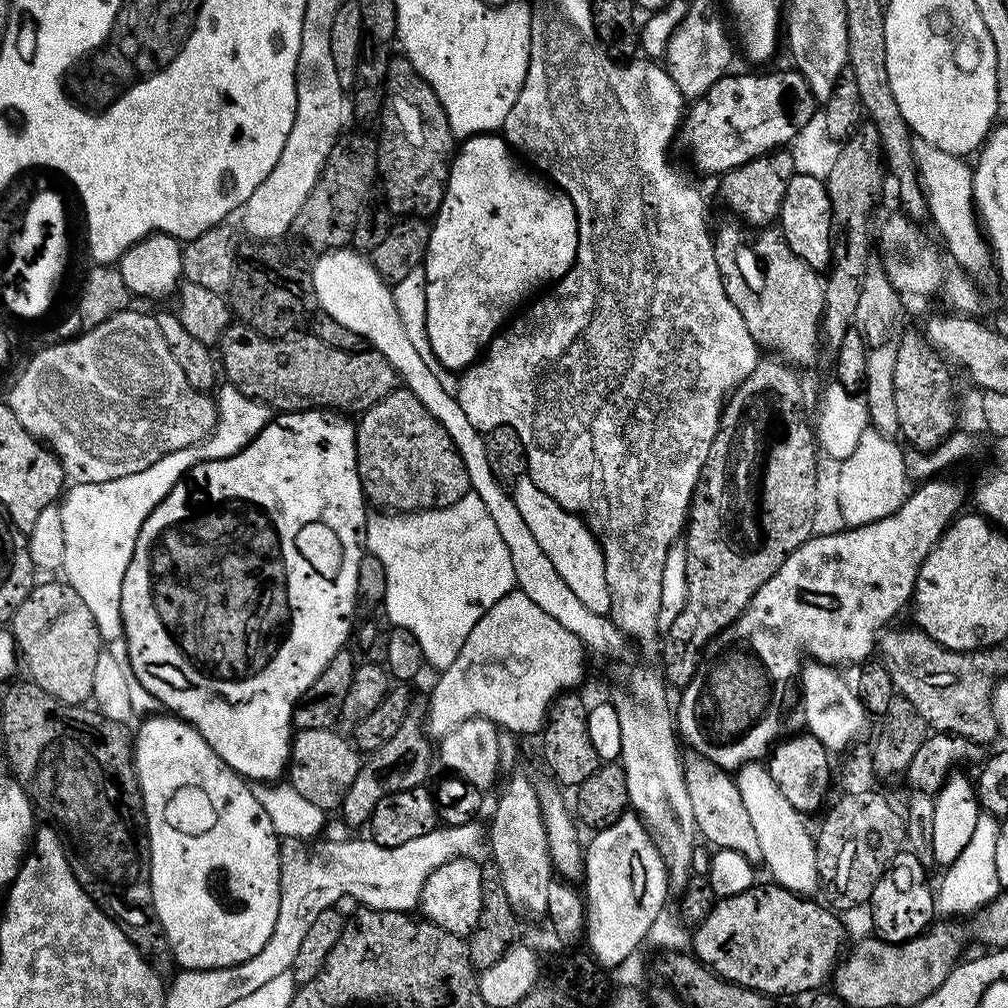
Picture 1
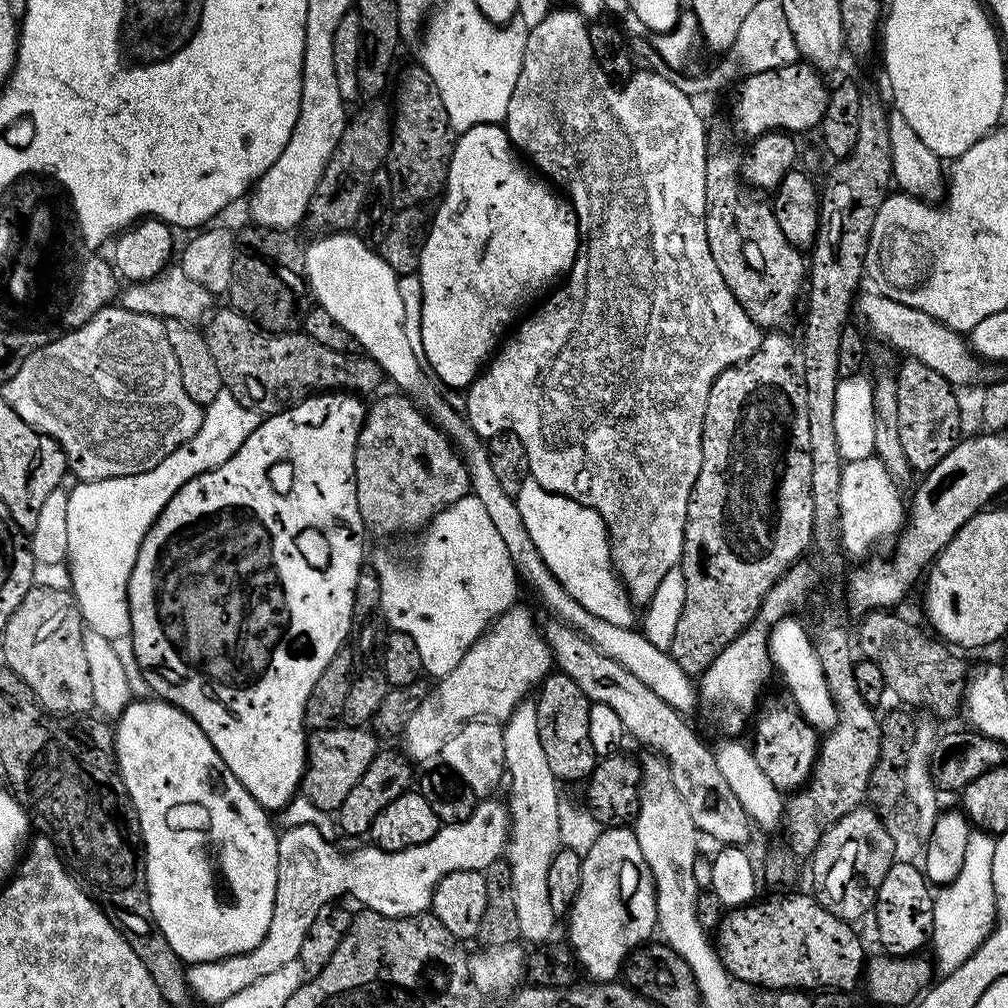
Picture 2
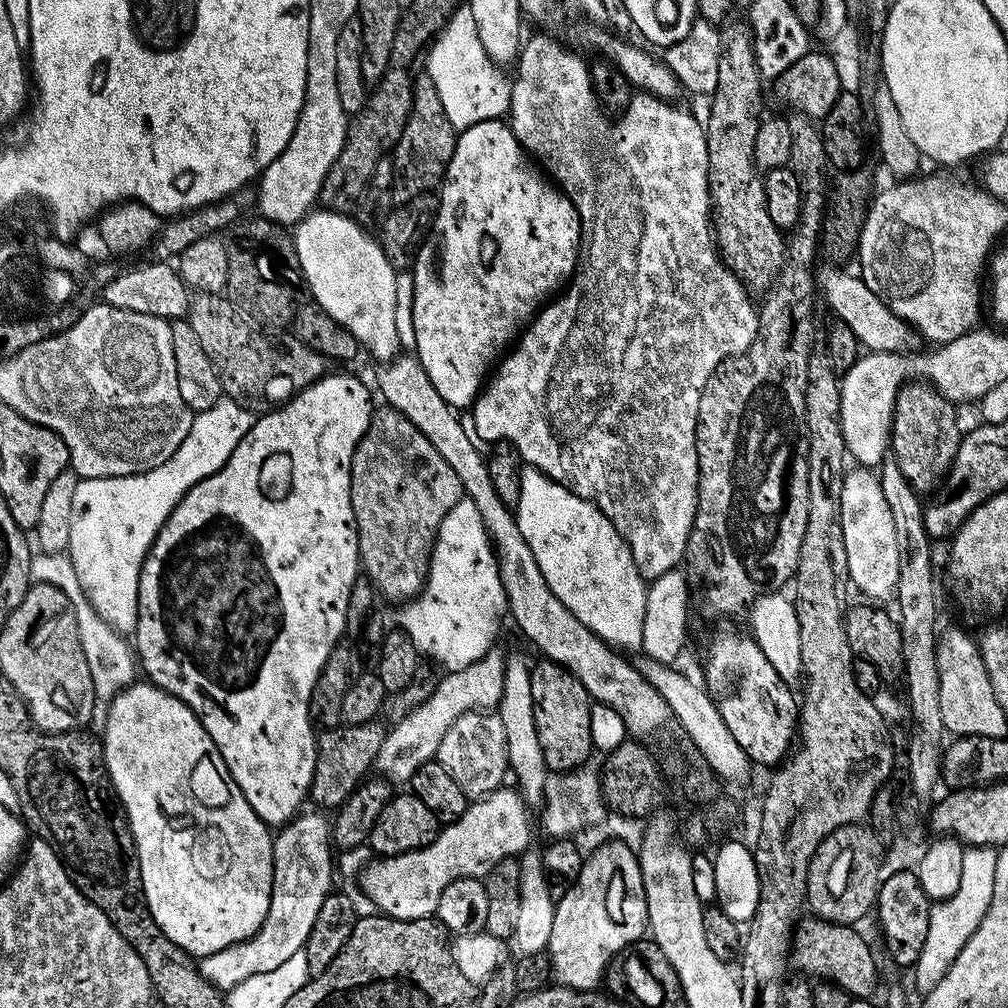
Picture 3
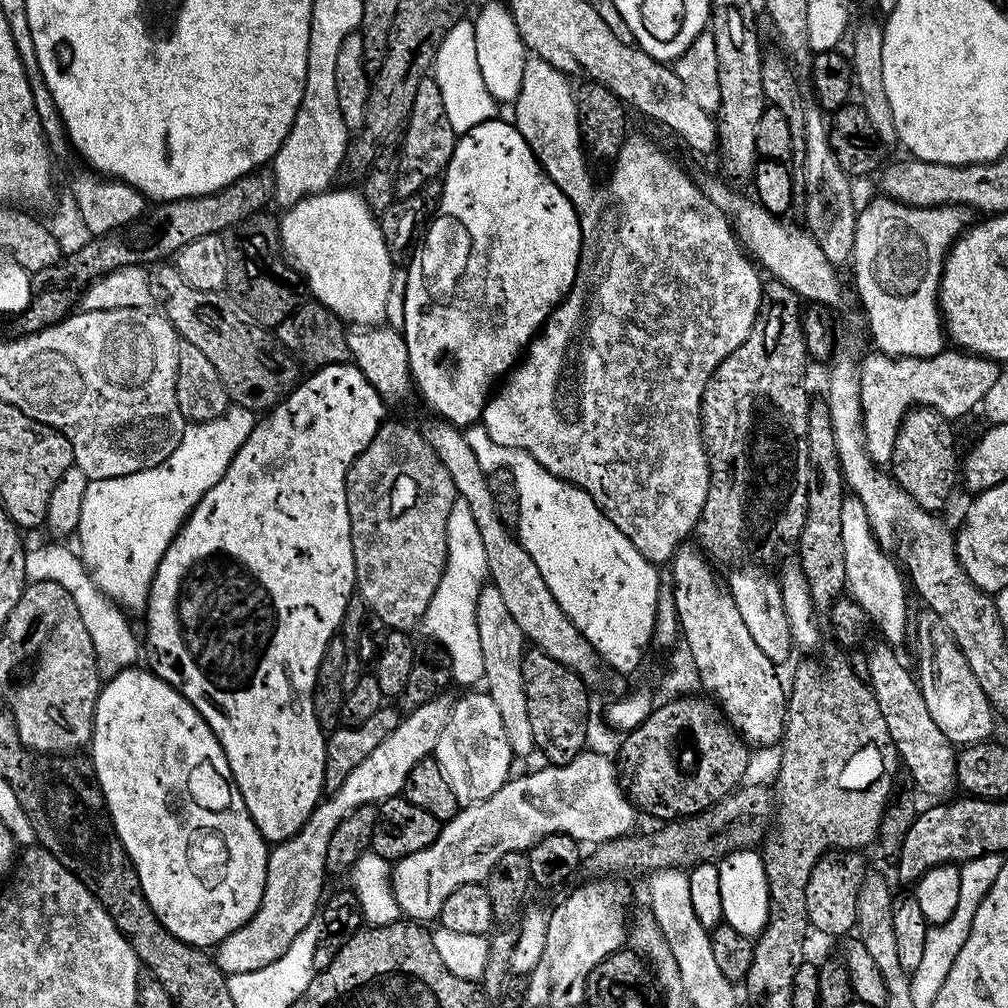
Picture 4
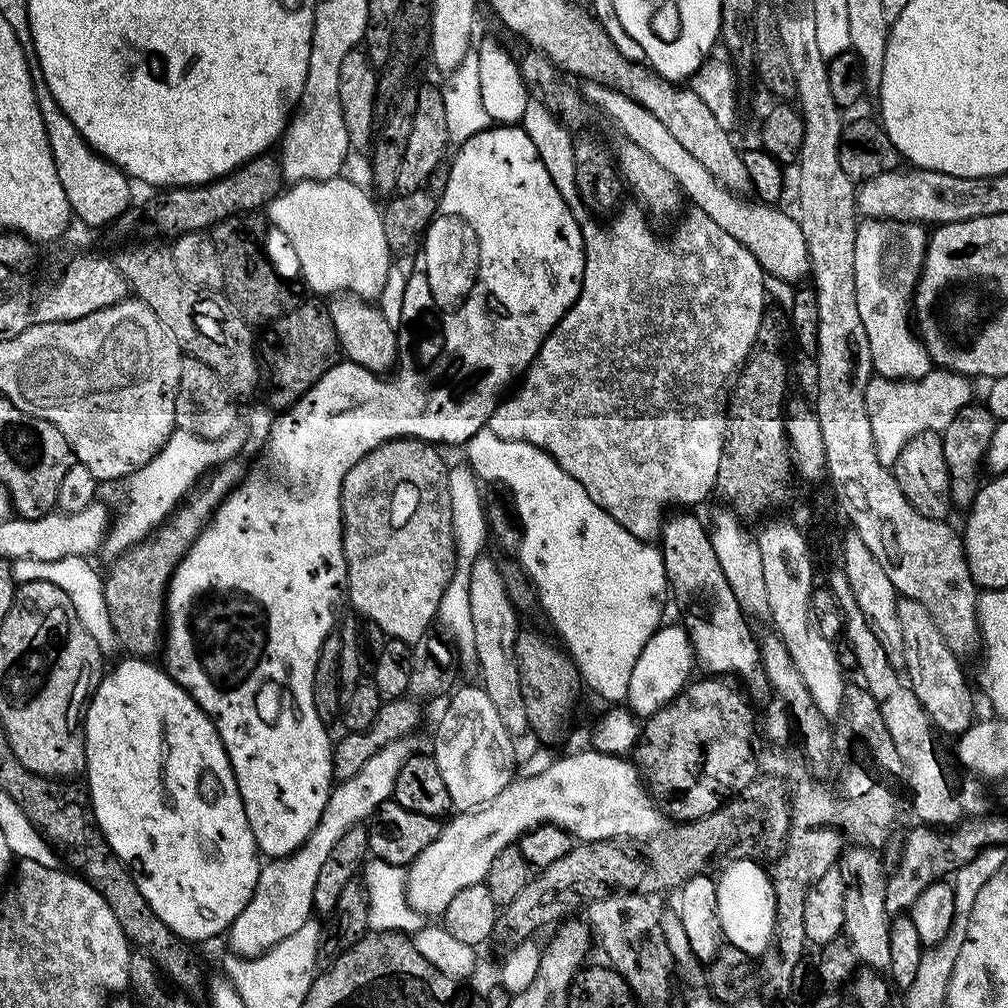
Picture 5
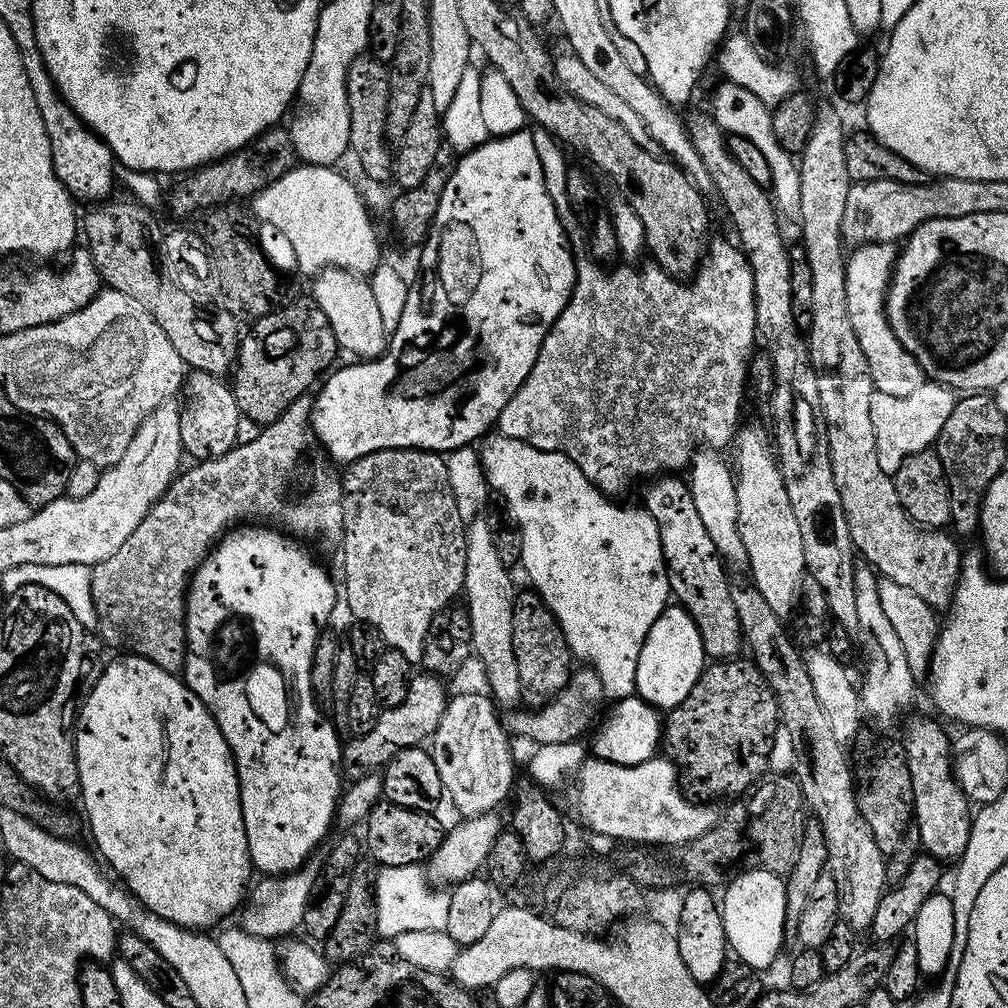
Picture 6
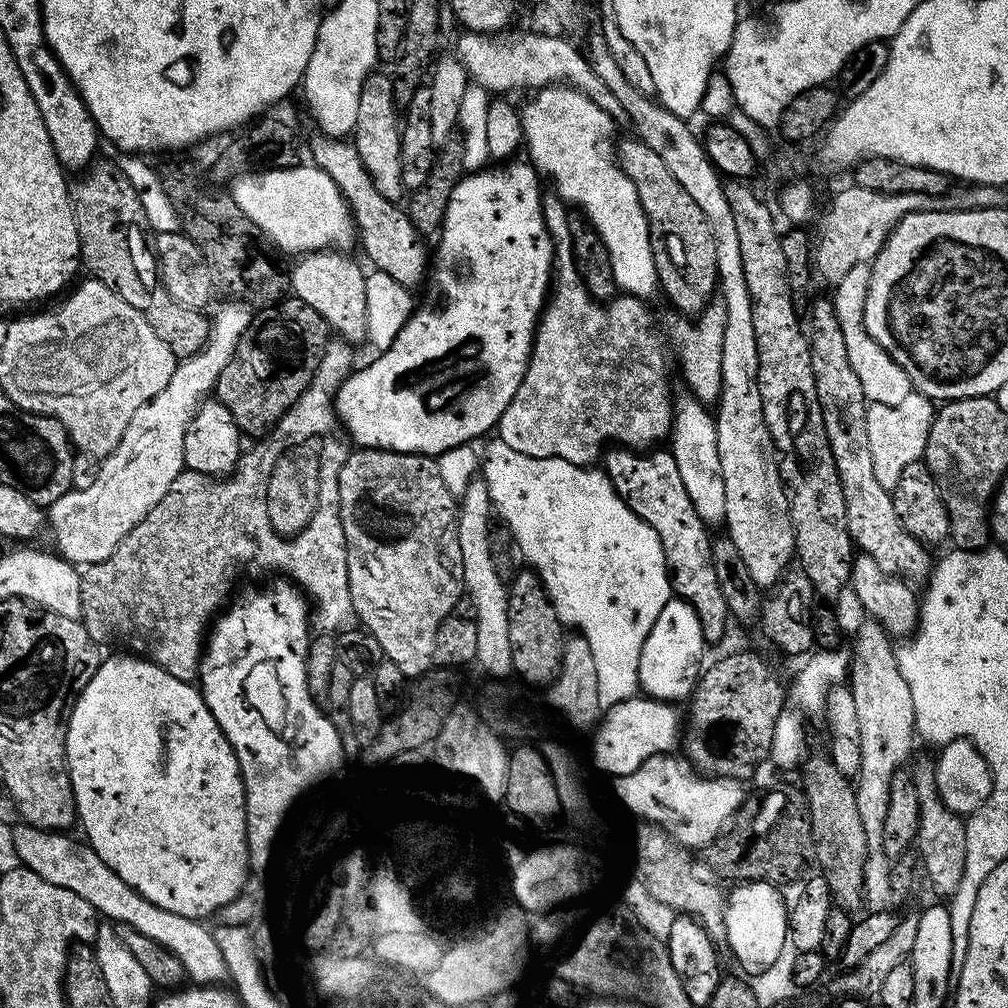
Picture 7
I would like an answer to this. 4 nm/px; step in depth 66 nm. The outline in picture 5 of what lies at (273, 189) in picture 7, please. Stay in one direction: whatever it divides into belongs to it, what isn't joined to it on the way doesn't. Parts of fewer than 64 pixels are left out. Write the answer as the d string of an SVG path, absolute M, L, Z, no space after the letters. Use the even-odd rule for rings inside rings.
M301 180L285 187L280 195L267 205L266 216L280 227L280 232L288 236L292 252L300 263L304 280L316 292L327 294L351 294L361 300L375 301L386 282L387 270L394 264L388 251L384 217L381 209L352 180Z

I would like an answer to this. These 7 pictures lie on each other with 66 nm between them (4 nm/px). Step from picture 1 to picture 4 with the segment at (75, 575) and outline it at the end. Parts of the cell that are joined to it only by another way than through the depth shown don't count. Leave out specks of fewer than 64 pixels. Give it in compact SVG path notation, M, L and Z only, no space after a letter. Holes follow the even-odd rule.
M229 406L218 418L201 424L189 423L184 429L180 445L173 450L170 458L166 458L158 466L118 478L88 481L82 497L80 521L75 531L75 535L80 536L78 555L84 569L92 573L92 581L98 586L98 590L113 604L129 613L136 612L139 608L141 611L147 605L148 591L162 554L170 546L181 524L192 513L192 508L204 497L206 490L210 490L210 486L214 486L222 478L222 474L226 474L234 454L238 454L242 442L250 438L256 422L257 417L248 408Z

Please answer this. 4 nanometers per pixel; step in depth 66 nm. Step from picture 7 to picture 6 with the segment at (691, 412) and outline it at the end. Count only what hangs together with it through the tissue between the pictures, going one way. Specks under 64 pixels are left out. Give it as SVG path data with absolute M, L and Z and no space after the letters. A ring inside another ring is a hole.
M700 450L692 457L690 471L686 476L686 483L690 494L694 498L694 507L702 517L710 542L714 542L716 555L725 565L743 569L748 563L746 546L742 546L740 527L738 526L738 494L736 493L736 477L733 469L723 460L721 453L716 450Z

